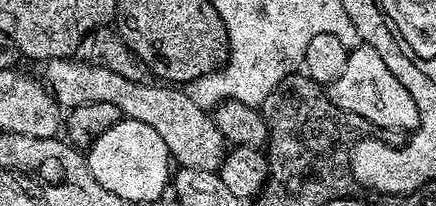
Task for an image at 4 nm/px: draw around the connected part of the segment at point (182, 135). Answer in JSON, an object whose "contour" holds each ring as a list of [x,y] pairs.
{"contour":[[[77,58],[51,60],[44,68],[49,78],[48,87],[51,90],[53,87],[66,109],[87,102],[111,102],[111,106],[119,106],[122,117],[147,122],[147,126],[151,126],[151,130],[155,130],[167,142],[170,157],[176,163],[178,160],[181,168],[216,173],[224,162],[227,145],[220,126],[209,117],[212,115],[206,109],[200,108],[189,97],[188,91],[181,89],[180,92],[177,89],[180,87],[162,86],[157,82],[136,84],[106,68],[96,67],[89,62],[80,64]]]}

